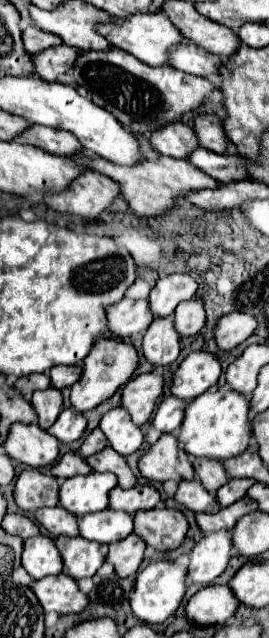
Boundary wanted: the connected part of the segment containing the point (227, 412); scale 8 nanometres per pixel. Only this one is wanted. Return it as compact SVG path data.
M221 387L215 393L203 393L187 403L185 419L177 433L179 445L185 453L193 457L207 457L215 461L225 461L241 455L251 439L249 429L249 401L245 395Z

